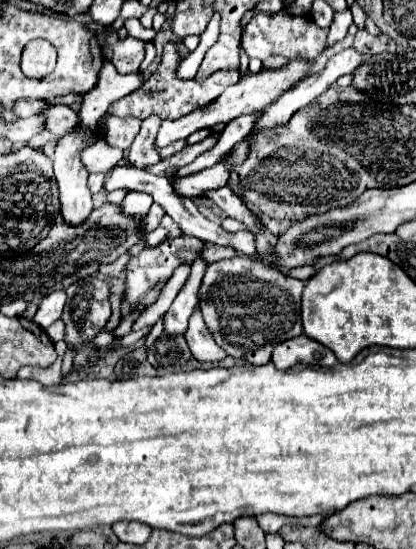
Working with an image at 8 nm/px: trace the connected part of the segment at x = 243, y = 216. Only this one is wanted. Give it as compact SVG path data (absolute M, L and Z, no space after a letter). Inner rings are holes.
M227 185L221 187L221 189L217 189L217 191L209 191L207 199L211 199L227 217L231 217L235 221L241 221L247 227L247 231L253 233L253 237L259 235L259 231L257 231L257 219L253 219L251 211L245 207L245 203Z

